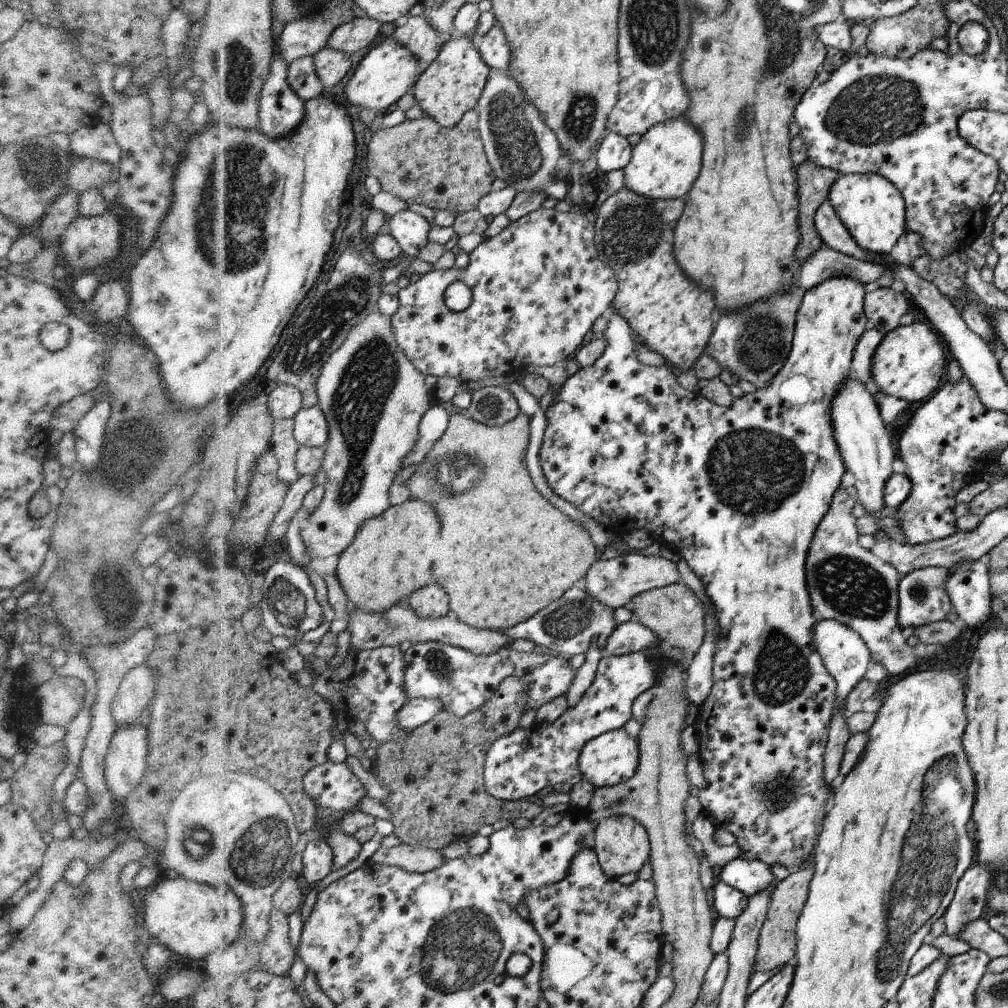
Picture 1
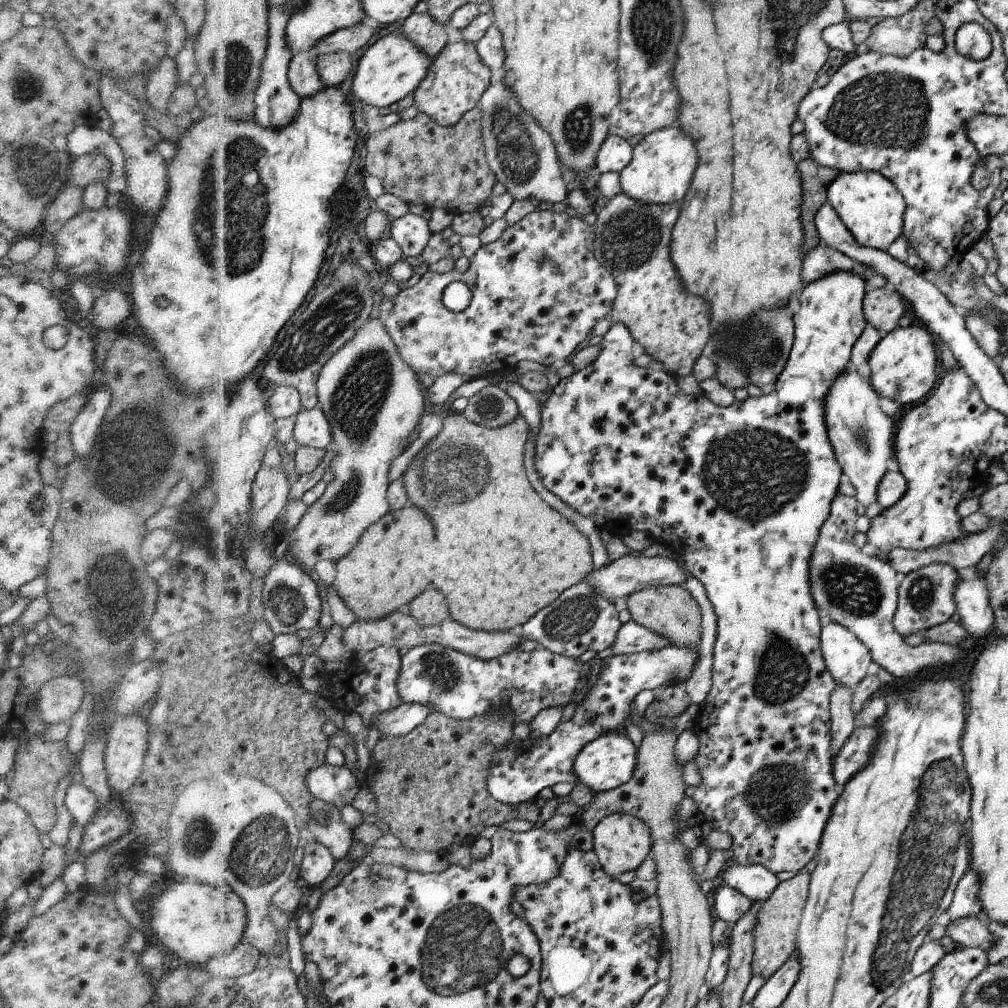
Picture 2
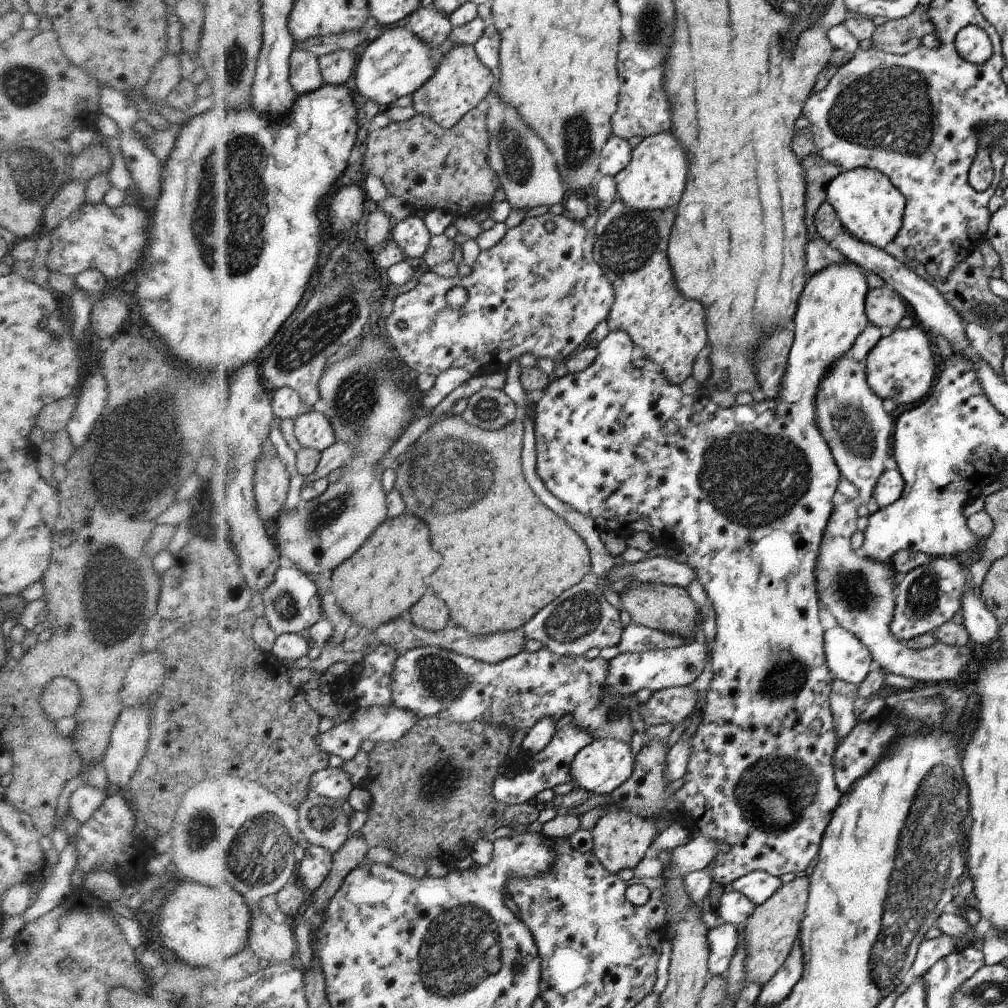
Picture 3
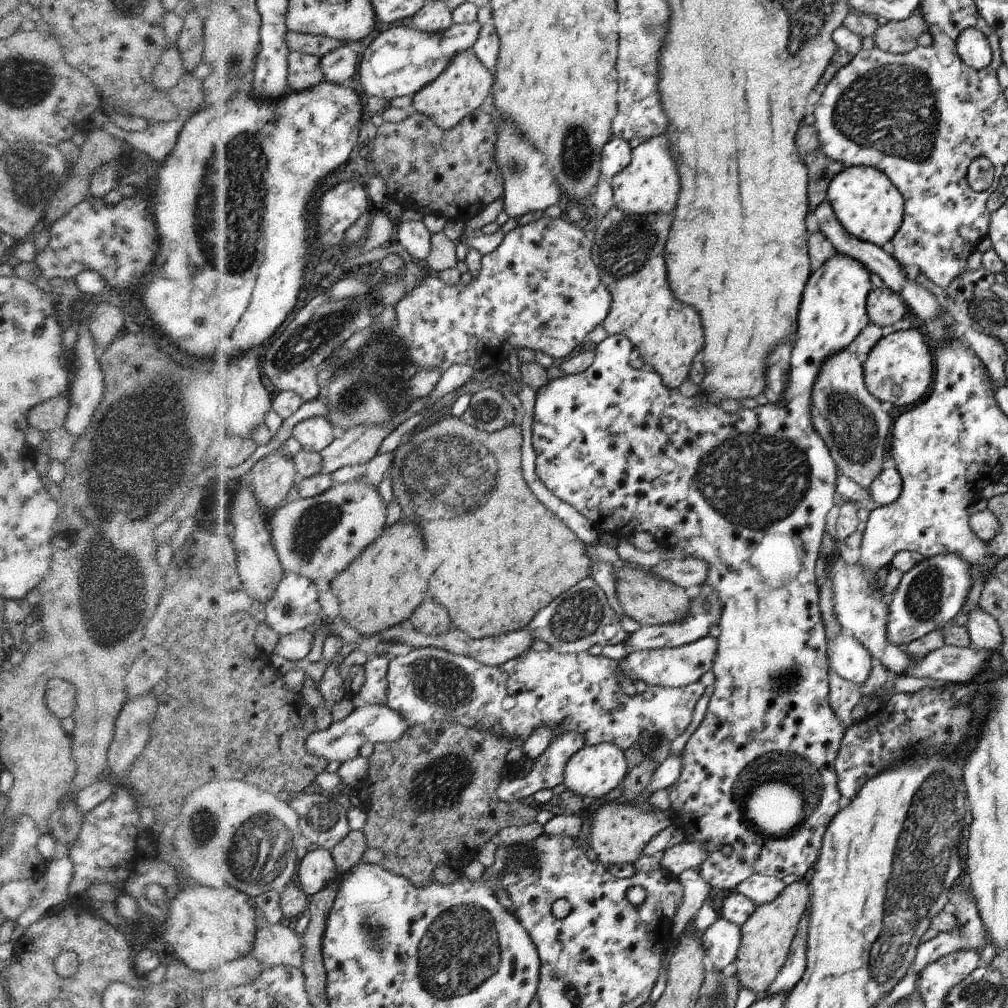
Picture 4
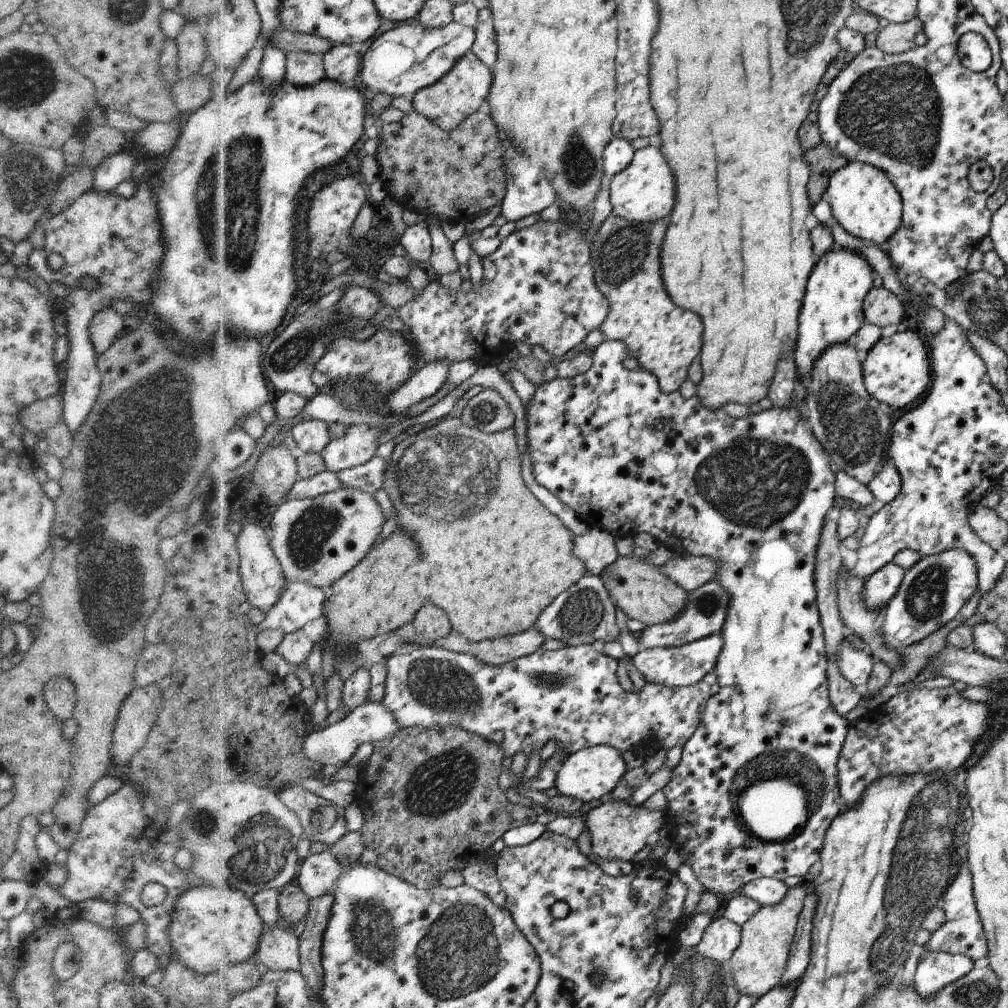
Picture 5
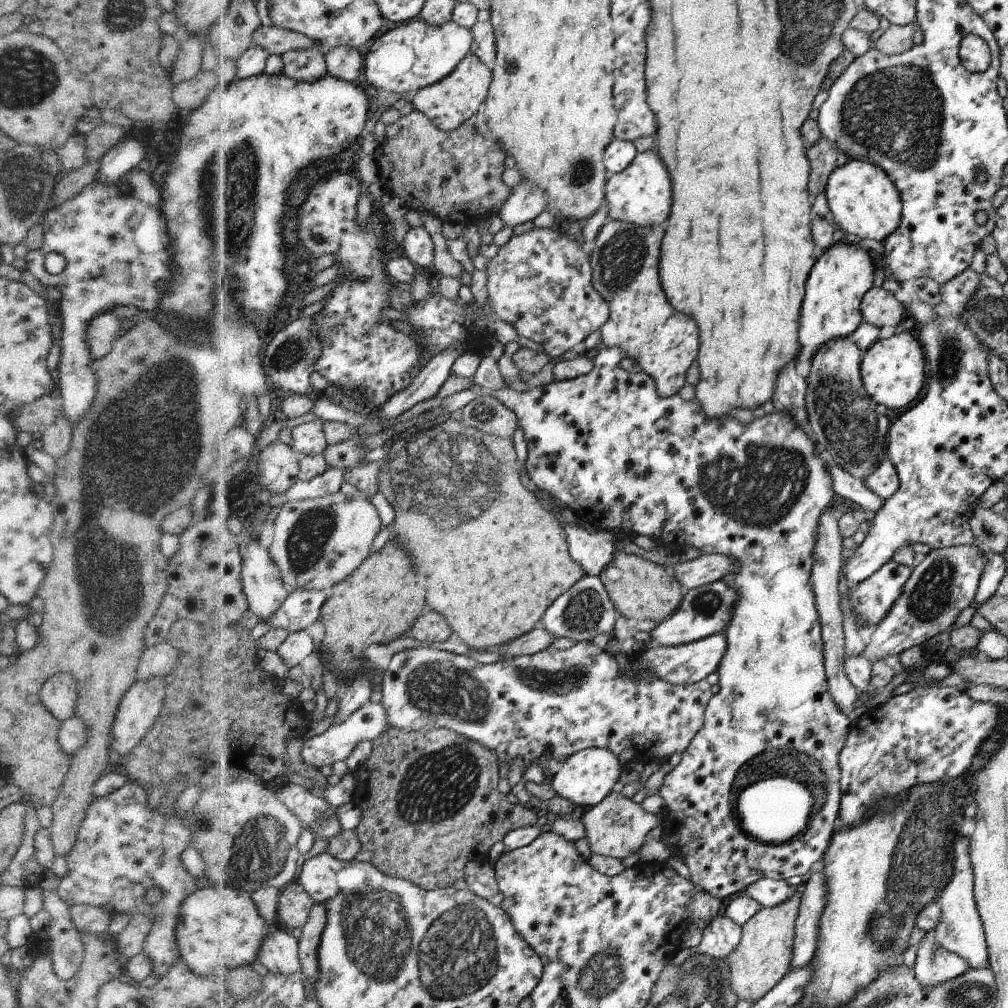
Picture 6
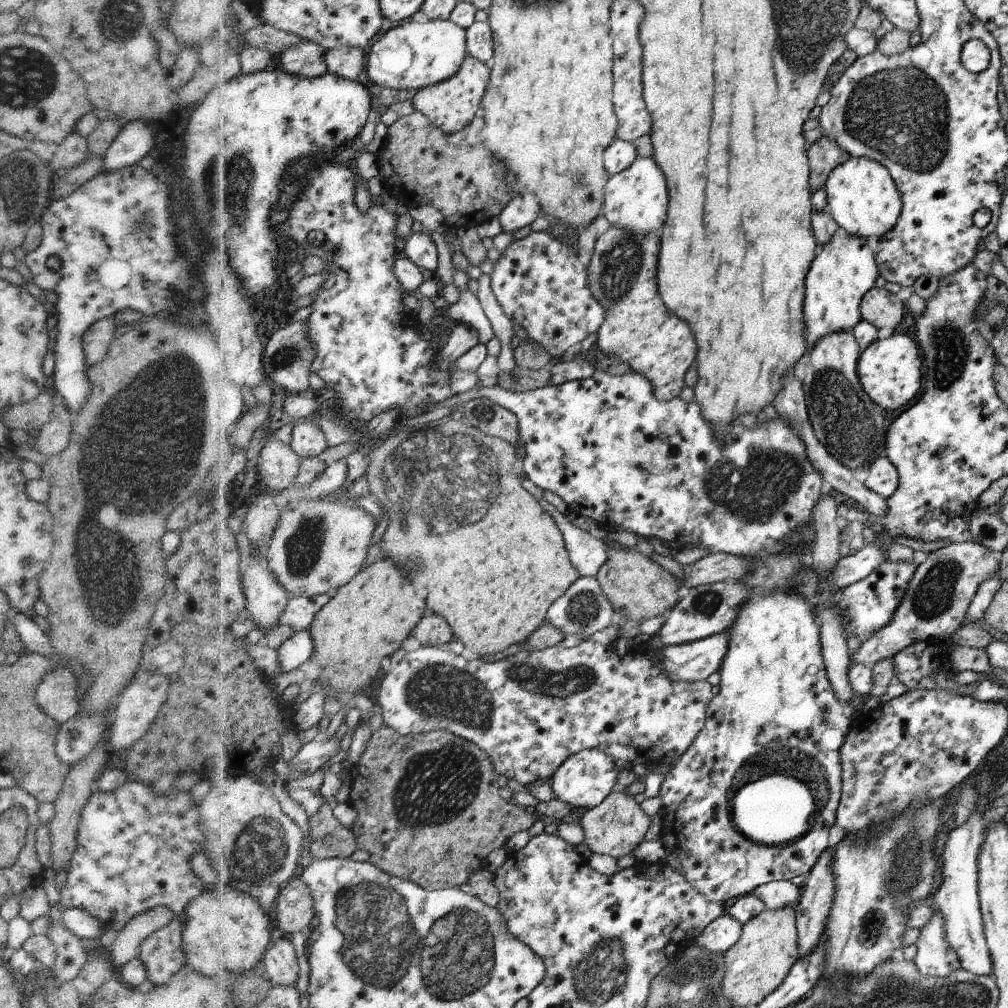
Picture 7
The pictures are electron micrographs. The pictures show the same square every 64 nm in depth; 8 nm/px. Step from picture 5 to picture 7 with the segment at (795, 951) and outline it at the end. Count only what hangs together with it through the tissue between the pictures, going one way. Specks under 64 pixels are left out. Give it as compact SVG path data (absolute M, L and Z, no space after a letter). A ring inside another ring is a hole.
M829 847L816 861L815 868L811 870L802 885L804 889L803 897L800 898L799 905L795 906L795 910L798 912L799 958L812 954L812 950L818 946L824 936L828 912L832 908L834 894L836 894L836 882L834 882L832 864L834 864L834 848Z

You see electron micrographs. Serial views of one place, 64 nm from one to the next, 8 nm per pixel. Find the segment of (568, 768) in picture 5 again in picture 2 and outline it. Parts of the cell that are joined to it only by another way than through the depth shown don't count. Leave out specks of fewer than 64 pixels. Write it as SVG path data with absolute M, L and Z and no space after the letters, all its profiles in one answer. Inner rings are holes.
M608 732L595 738L579 753L575 761L575 773L579 782L593 790L594 794L606 792L618 788L635 776L635 768L638 764L638 750L630 741L625 732Z

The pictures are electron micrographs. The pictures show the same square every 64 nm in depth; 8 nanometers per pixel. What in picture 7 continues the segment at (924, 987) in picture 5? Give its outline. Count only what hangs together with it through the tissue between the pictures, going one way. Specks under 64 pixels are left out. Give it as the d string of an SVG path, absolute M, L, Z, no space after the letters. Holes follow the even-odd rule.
M939 910L934 912L930 922L926 922L926 926L919 930L914 962L925 978L946 978L962 967L959 955L944 939L947 932L944 931L944 918Z

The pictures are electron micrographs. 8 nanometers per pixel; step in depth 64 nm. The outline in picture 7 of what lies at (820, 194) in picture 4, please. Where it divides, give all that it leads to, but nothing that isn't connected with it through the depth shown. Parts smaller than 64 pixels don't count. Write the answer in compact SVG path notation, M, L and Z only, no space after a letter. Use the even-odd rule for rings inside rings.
M822 136L812 144L812 188L820 189L827 184L827 178L839 165L851 157L848 151L834 139Z

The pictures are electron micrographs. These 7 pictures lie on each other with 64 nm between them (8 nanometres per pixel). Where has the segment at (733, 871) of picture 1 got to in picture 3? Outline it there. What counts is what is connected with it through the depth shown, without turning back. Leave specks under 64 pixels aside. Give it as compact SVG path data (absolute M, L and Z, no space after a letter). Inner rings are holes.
M756 870L756 872L751 872L739 878L738 881L731 882L729 888L741 892L755 905L762 905L779 892L779 889L782 888L782 882L780 882L780 877Z

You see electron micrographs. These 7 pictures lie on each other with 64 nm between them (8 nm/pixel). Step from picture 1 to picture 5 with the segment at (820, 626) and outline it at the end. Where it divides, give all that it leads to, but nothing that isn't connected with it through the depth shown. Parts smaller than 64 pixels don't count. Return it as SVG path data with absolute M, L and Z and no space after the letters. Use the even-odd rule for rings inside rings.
M846 638L840 644L840 652L836 654L836 662L838 662L842 676L859 689L862 689L862 684L868 682L870 672L872 672L872 658L866 652L856 650Z

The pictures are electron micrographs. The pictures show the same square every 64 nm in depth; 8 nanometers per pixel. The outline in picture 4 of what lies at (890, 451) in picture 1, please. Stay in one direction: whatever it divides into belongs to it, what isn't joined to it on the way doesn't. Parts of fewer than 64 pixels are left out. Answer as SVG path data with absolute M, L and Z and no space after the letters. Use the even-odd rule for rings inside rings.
M840 350L823 362L819 378L812 391L812 422L820 438L827 443L832 458L846 475L870 490L874 480L882 472L886 458L886 442L892 428L892 416L882 410L882 402L867 389L866 371L855 351Z

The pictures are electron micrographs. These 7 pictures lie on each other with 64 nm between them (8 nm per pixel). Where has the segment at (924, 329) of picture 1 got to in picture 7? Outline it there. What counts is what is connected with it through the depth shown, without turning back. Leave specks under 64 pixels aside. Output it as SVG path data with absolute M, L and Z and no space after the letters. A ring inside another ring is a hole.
M890 334L886 339L876 339L859 358L859 377L863 389L884 410L898 410L910 404L922 386L922 359L916 342L906 334Z

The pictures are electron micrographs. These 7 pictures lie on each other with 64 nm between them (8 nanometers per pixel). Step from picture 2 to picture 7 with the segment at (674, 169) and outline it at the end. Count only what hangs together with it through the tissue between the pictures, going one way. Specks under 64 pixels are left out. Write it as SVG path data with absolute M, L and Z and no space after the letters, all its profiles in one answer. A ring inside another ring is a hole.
M637 156L628 168L612 175L606 186L606 201L602 206L603 216L610 226L630 230L632 234L644 234L644 232L662 228L662 224L666 222L666 208L668 208L666 178L652 157L641 158L640 156Z

